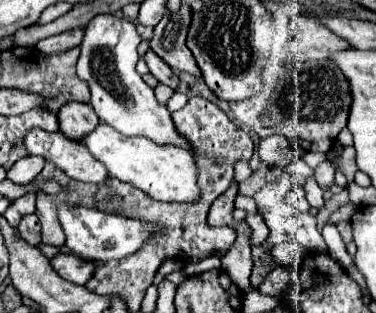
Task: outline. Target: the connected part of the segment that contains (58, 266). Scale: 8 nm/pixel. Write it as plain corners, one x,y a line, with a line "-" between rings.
63,253
53,257
51,265
63,279
67,279
75,285
85,285
85,281
89,281
89,277
93,277
93,269
95,269
93,263
85,263
75,255
63,255

